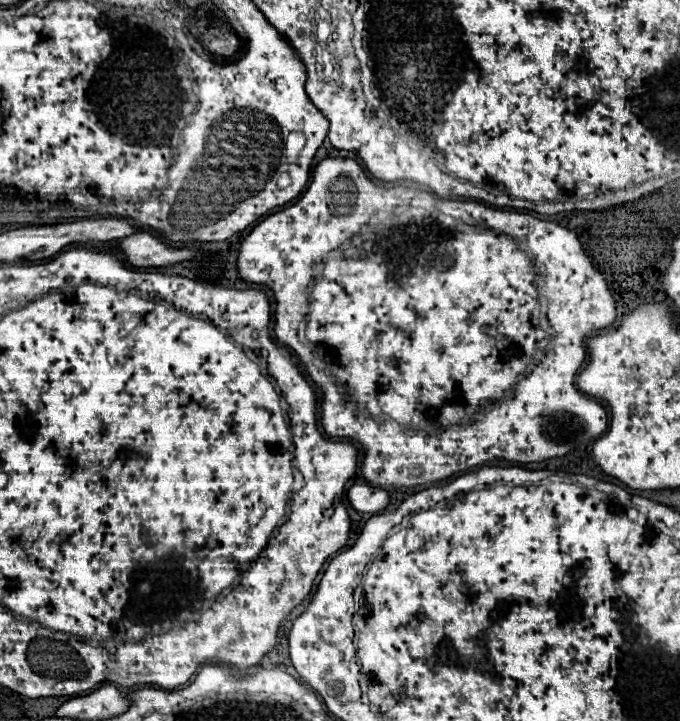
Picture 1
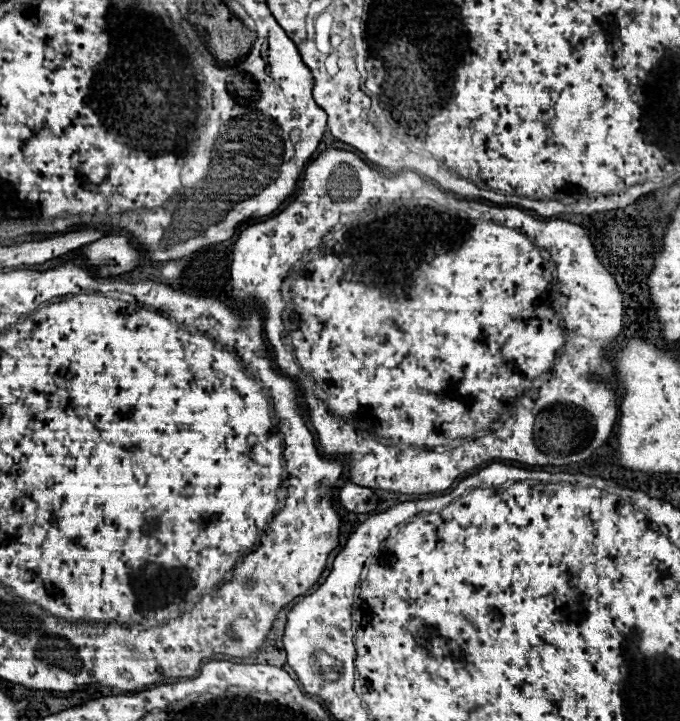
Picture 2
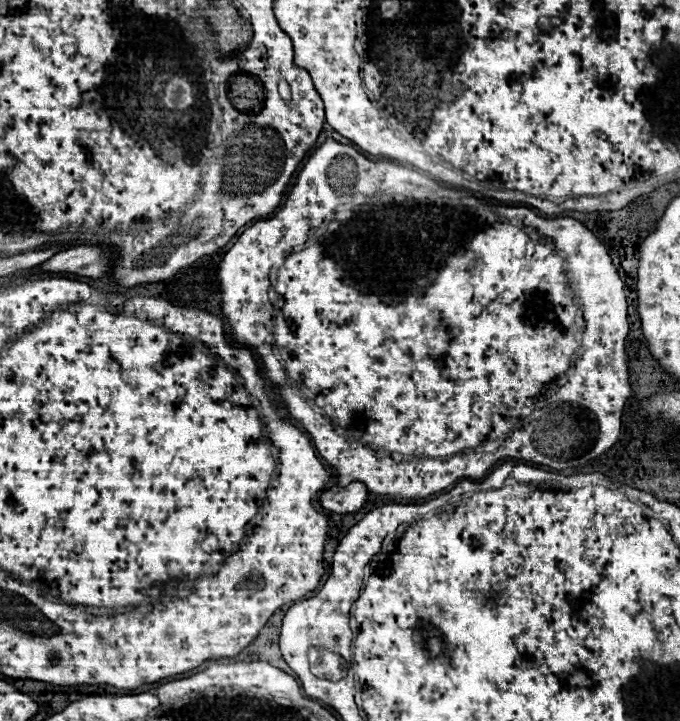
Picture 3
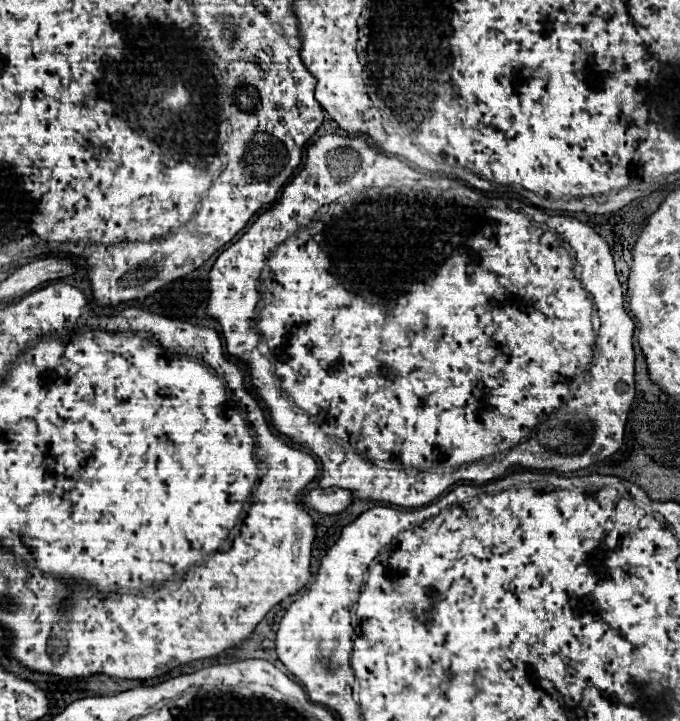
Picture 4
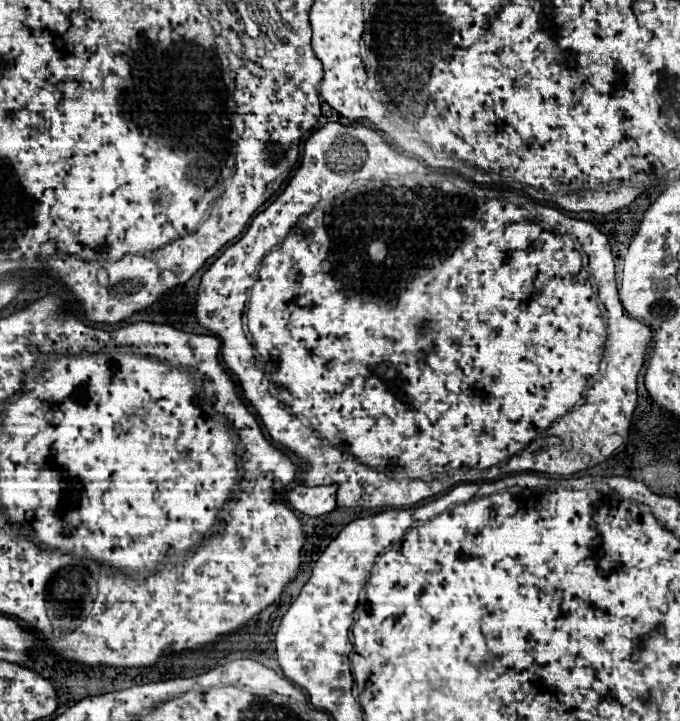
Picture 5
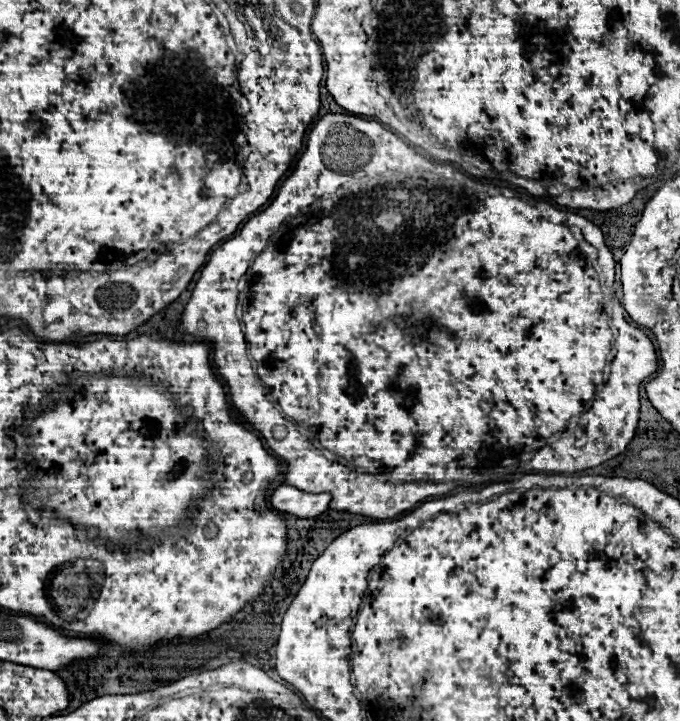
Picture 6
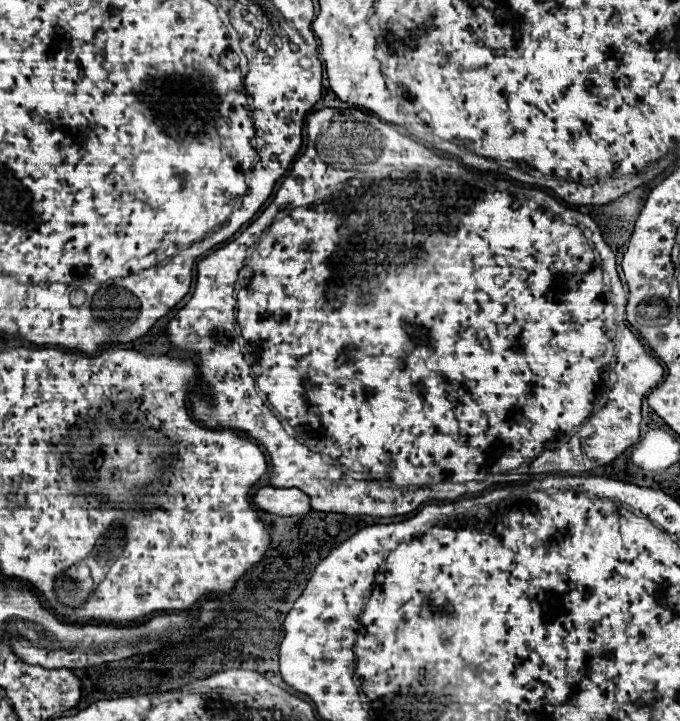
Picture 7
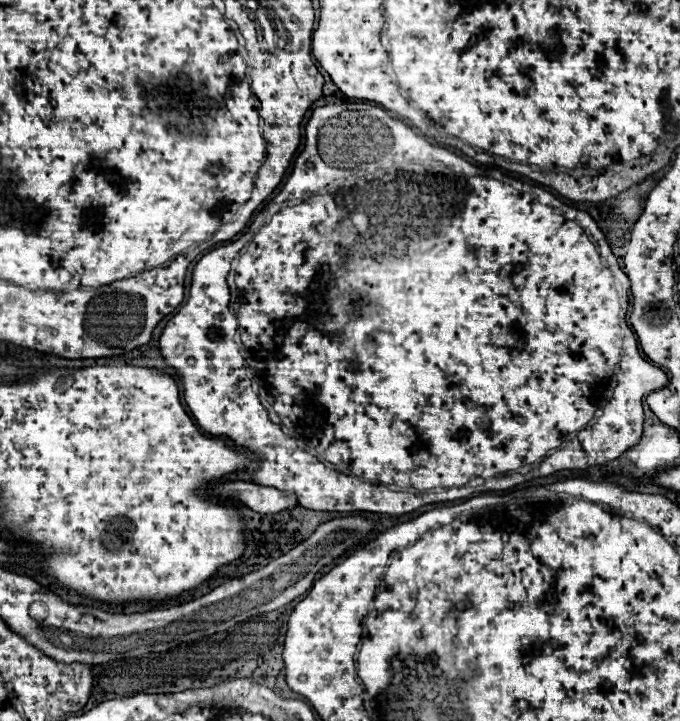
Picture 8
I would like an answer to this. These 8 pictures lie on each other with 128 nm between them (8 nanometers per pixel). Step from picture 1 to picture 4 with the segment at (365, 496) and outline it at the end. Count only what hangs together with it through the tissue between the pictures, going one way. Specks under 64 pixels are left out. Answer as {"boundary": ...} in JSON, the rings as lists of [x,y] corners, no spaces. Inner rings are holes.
{"boundary":[[[316,488],[304,494],[302,504],[320,514],[340,514],[352,504],[352,496],[350,490],[342,488],[326,488],[326,490]]]}

